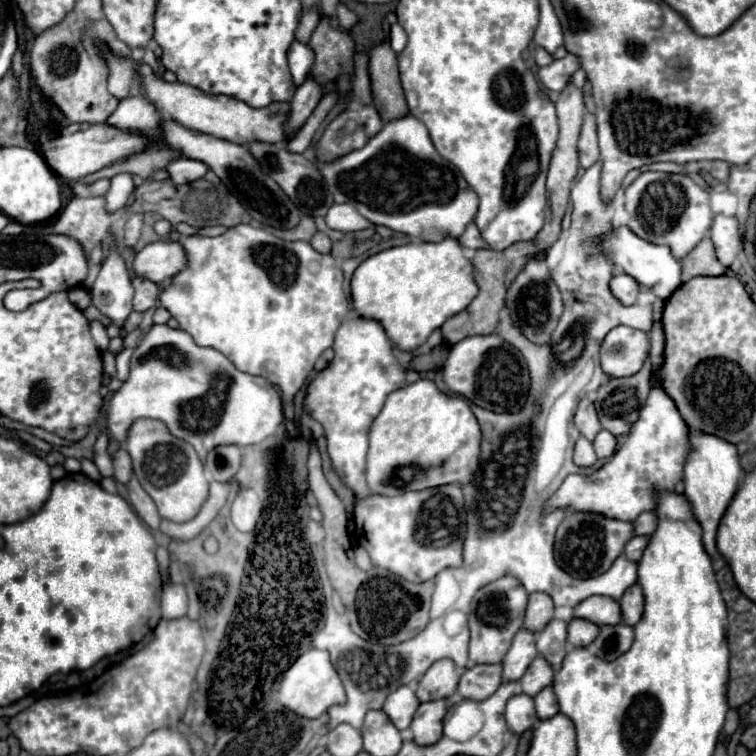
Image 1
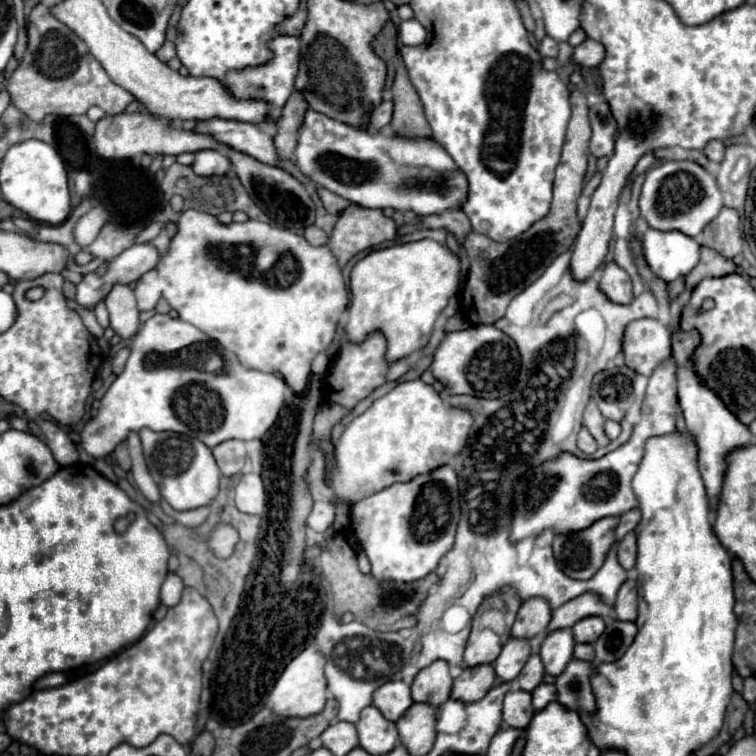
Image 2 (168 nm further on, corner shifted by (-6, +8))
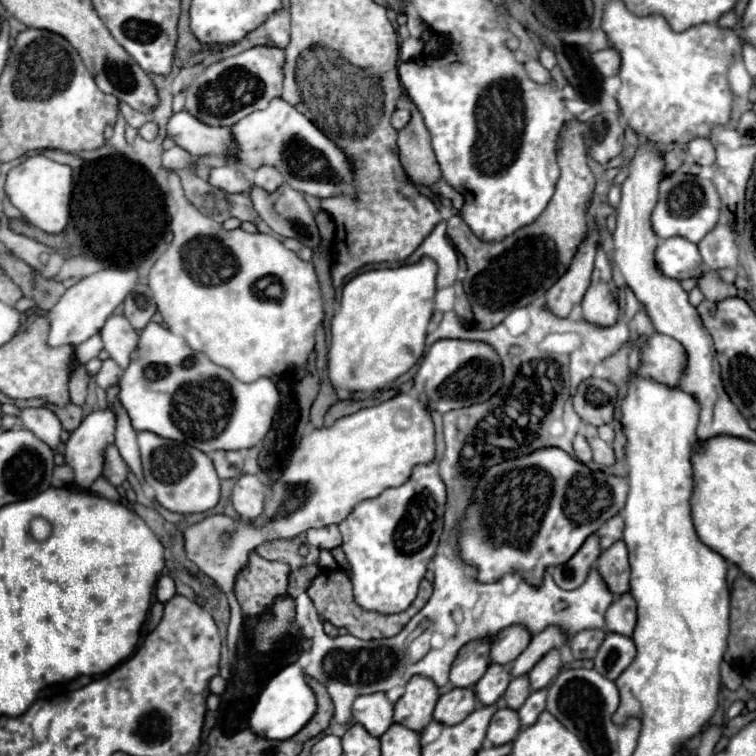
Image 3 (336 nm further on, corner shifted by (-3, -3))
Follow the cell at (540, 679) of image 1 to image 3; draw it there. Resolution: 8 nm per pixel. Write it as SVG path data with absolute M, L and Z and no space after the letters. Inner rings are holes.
M519 676L519 678L513 678L503 694L505 702L507 702L507 708L511 710L519 710L523 706L523 702L527 700L527 696L531 694L531 688L529 688L529 680L527 676Z

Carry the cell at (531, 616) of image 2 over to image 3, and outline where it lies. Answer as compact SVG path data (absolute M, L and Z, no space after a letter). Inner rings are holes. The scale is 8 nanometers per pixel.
M519 626L505 628L491 640L491 652L489 652L491 664L501 664L501 666L511 664L523 652L523 648L527 648L529 640L531 634L527 632L527 628Z

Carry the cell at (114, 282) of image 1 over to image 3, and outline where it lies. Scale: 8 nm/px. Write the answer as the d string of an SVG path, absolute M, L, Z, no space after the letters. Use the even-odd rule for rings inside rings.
M111 316L101 328L101 338L105 350L109 352L109 358L115 360L121 370L125 370L131 362L131 354L135 352L139 340L135 328L127 324L125 316Z

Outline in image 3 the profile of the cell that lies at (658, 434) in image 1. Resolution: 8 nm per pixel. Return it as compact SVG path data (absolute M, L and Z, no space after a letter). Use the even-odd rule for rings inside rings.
M541 448L541 450L535 450L527 456L519 456L519 458L513 458L513 460L505 460L505 462L499 462L491 468L487 468L483 472L483 476L479 478L477 486L473 488L473 496L471 496L471 504L465 508L465 516L463 520L459 522L459 530L457 530L457 548L459 548L459 556L463 560L463 564L469 564L469 566L475 566L477 568L477 576L475 580L477 582L497 582L501 580L505 574L509 572L515 572L519 574L527 584L531 586L541 586L543 584L543 574L549 566L559 566L559 564L565 564L579 548L581 544L585 542L585 538L593 532L597 532L609 518L613 518L615 514L619 514L619 510L623 508L627 500L627 480L625 478L615 478L611 474L605 474L601 470L591 470L587 468L585 464L577 462L575 458L571 458L565 450L561 448Z

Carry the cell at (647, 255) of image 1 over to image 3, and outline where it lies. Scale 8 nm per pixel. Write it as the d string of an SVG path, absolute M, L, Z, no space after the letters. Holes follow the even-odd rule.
M683 238L663 240L655 252L655 258L657 258L657 266L661 268L661 272L677 280L699 278L703 272L697 244L683 240Z

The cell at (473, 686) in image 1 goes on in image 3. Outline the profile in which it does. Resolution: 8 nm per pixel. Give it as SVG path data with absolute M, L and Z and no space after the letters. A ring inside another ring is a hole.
M453 688L447 694L439 696L437 706L433 710L433 720L453 726L463 722L475 710L475 694L471 688Z

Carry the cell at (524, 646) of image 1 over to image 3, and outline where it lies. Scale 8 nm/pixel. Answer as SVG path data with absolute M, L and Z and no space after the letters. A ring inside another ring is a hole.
M491 664L487 668L487 672L483 674L483 678L473 686L473 692L475 692L475 698L483 704L483 706L489 706L489 704L495 704L499 696L503 696L503 692L507 690L507 684L511 682L511 676L509 676L509 670L505 666L499 666L499 664Z

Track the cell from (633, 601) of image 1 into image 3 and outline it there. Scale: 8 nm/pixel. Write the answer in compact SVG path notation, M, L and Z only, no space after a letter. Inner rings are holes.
M627 592L623 596L617 596L613 600L613 604L609 606L609 610L605 614L605 628L607 628L607 632L631 636L635 630L635 620L637 620L635 600Z

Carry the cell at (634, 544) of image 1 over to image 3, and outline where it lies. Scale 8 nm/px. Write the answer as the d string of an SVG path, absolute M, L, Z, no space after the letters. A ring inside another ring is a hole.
M619 540L611 548L603 550L595 562L595 568L601 574L603 582L607 584L607 588L613 596L621 596L621 594L629 592L631 568L629 568L627 546L623 544L623 540Z

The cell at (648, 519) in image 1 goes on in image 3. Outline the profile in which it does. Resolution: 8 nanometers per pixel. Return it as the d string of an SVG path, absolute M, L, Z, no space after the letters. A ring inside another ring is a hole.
M619 514L613 516L613 518L607 520L595 534L599 536L599 544L601 544L601 548L603 548L603 550L609 548L611 544L615 544L617 540L623 538L623 518L621 518Z

